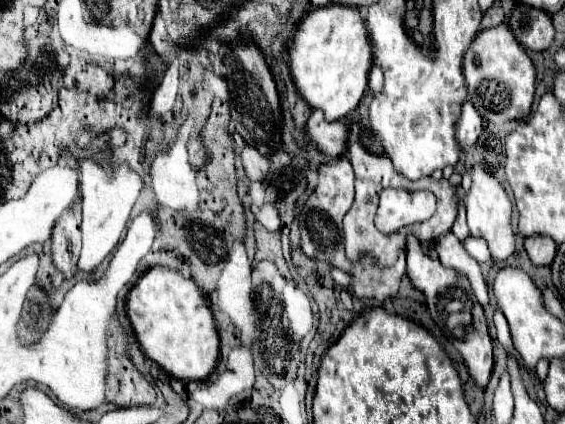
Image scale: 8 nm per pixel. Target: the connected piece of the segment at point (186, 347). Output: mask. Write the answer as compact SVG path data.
M148 269L130 291L126 313L142 353L170 377L204 381L214 371L220 341L210 307L192 279L186 279L176 269Z

